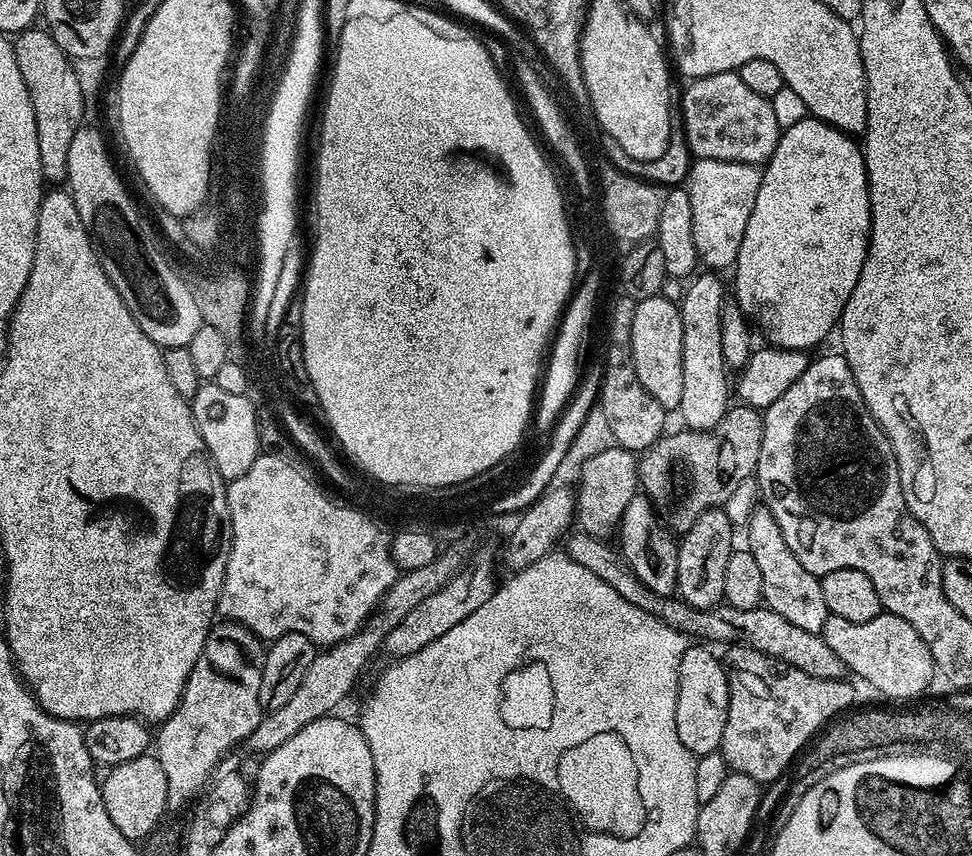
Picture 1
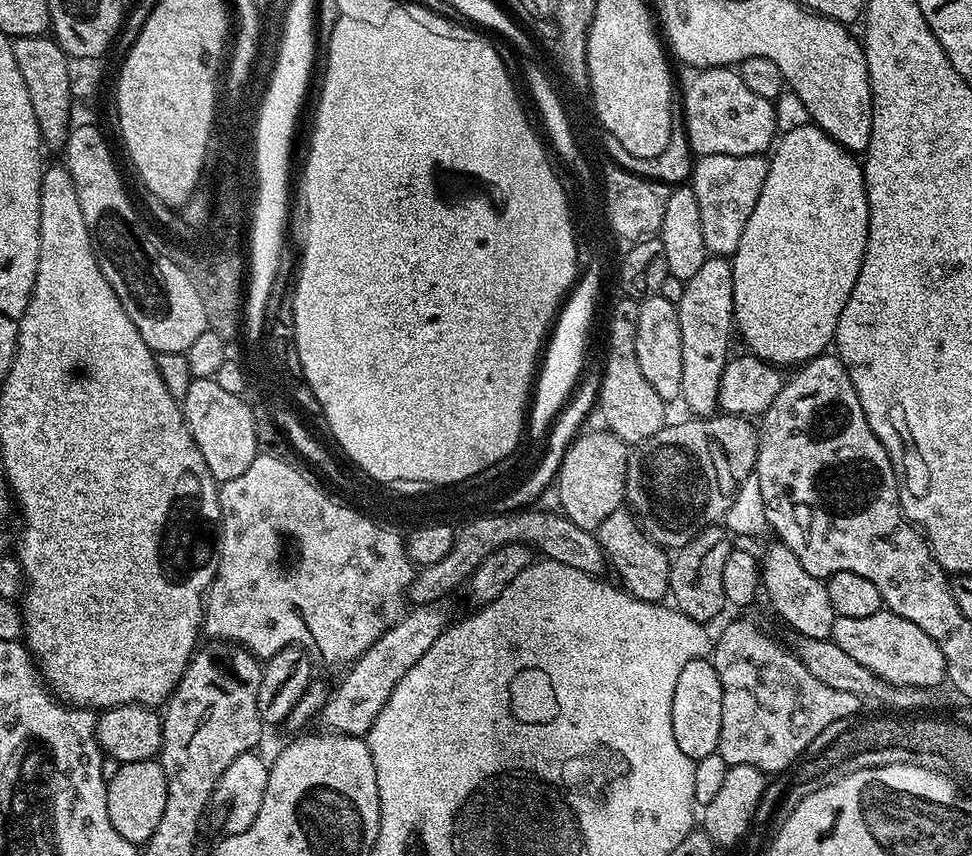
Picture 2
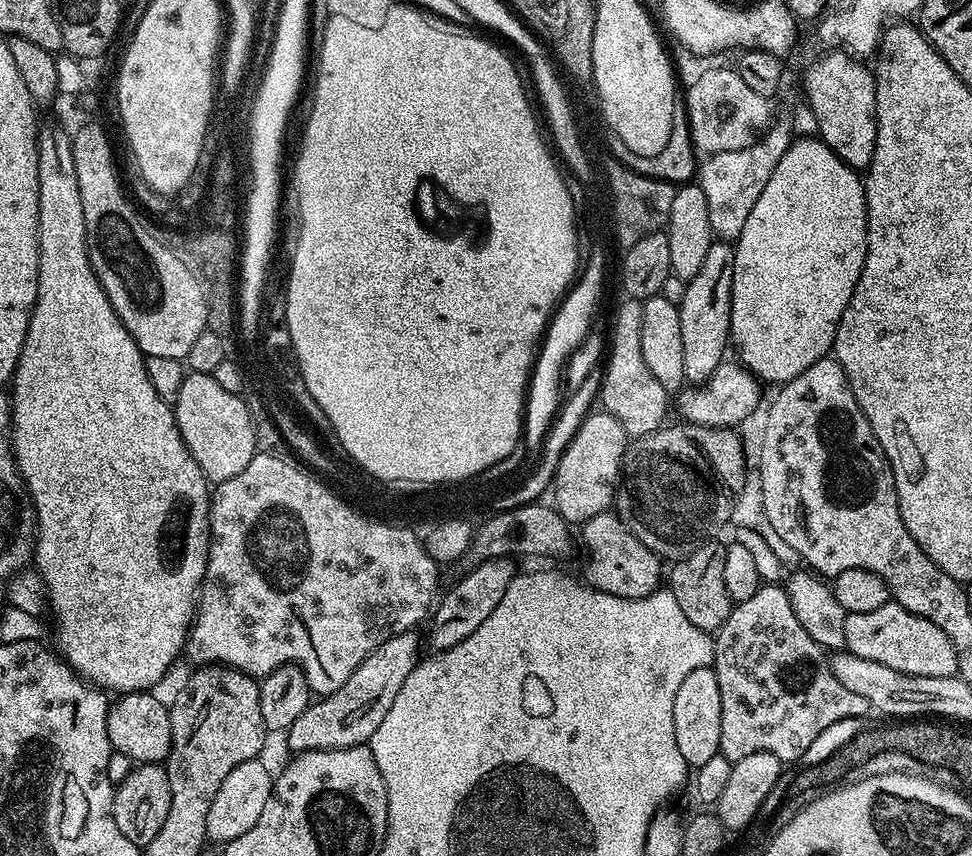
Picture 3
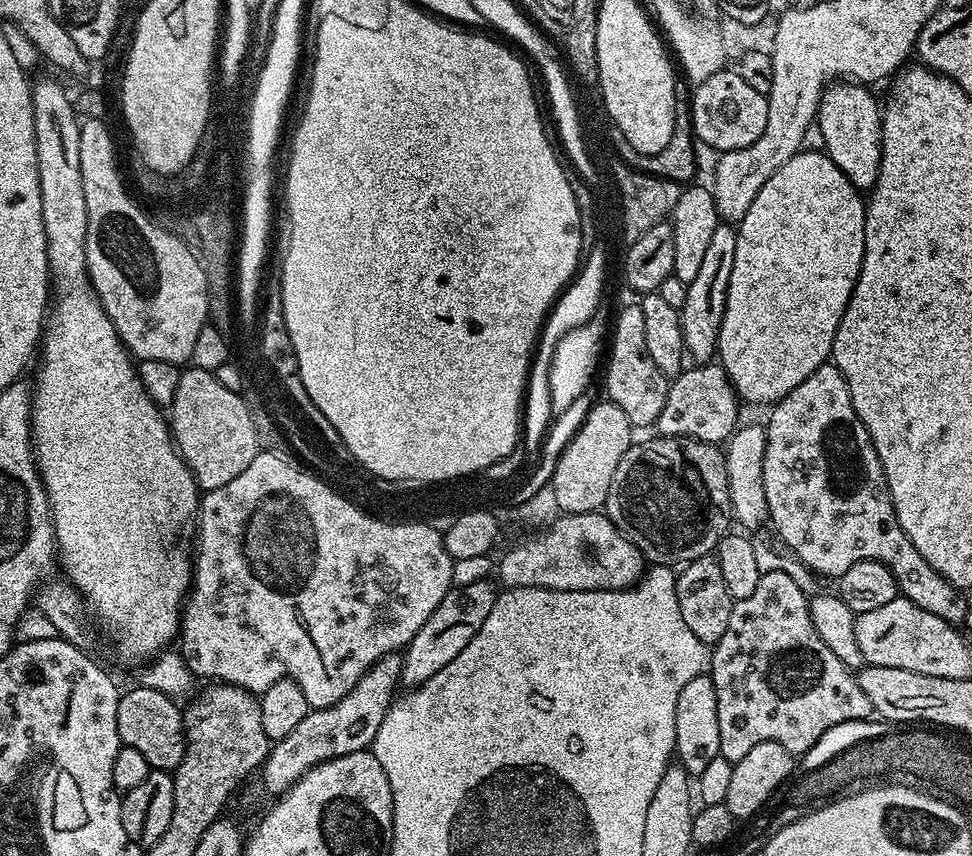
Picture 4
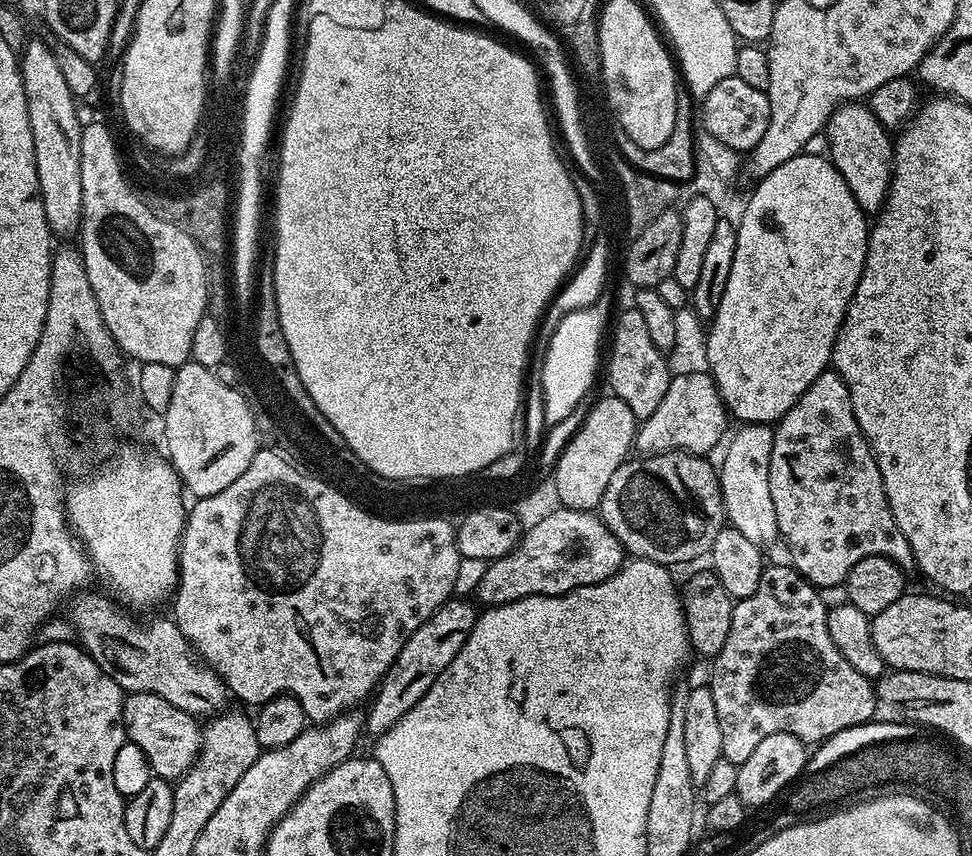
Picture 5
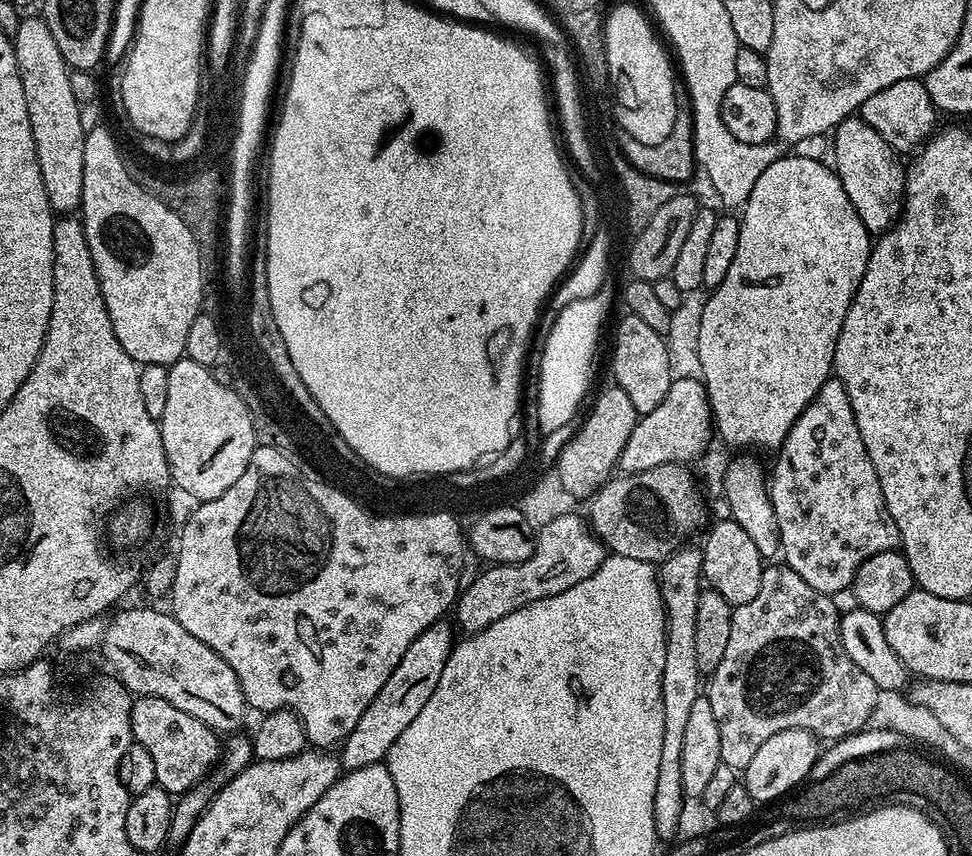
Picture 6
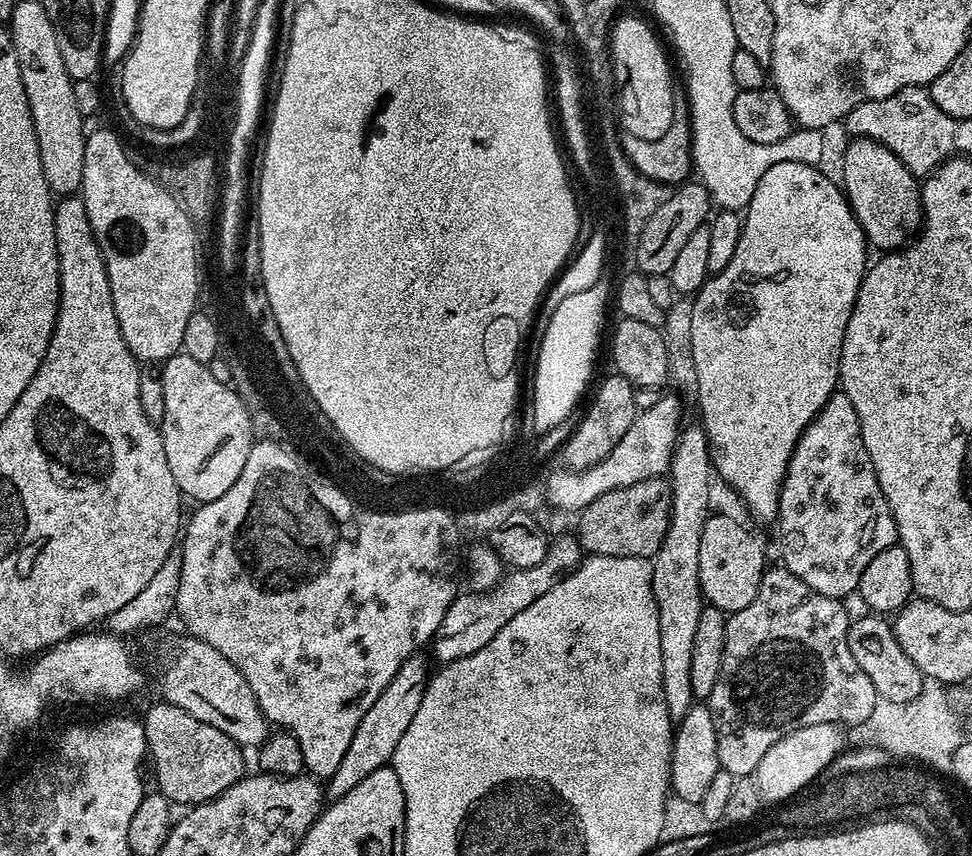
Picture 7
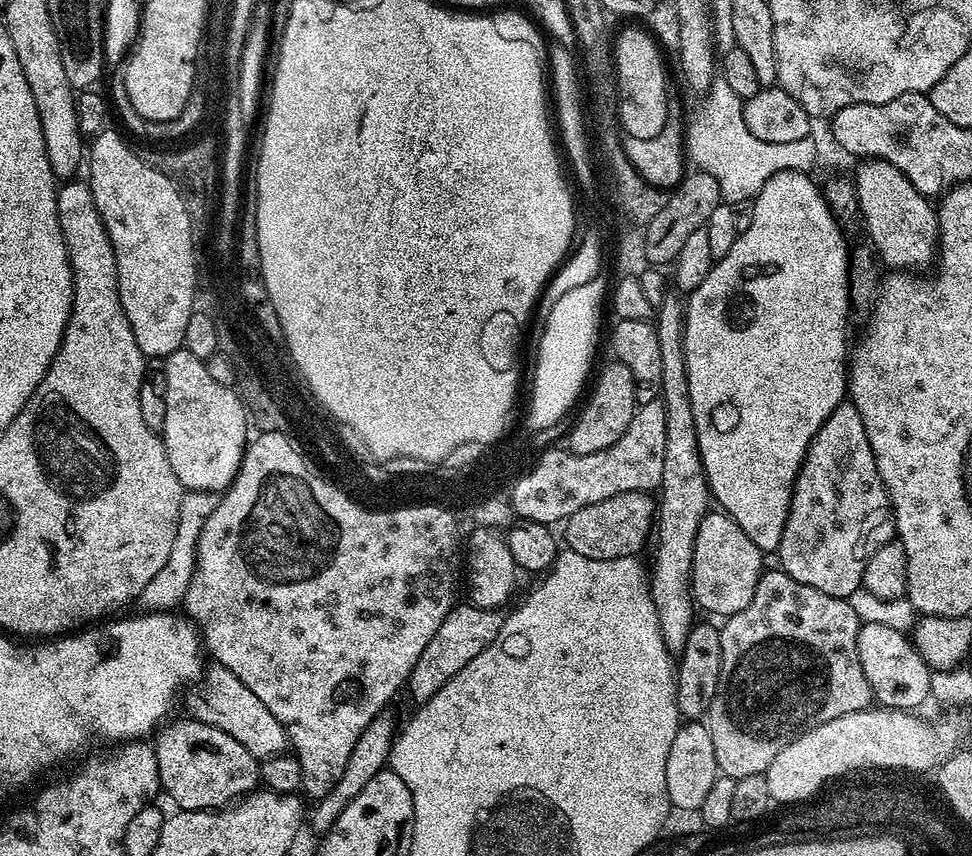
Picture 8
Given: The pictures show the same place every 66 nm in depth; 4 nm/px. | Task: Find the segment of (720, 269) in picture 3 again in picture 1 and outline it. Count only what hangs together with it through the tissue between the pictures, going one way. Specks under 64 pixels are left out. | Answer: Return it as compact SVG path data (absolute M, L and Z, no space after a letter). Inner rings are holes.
M701 271L691 281L693 284L685 287L684 297L679 302L682 314L682 402L678 415L684 419L683 427L694 432L711 432L730 407L730 372L722 358L720 345L720 295L724 292L724 284L716 276L719 275L715 271Z

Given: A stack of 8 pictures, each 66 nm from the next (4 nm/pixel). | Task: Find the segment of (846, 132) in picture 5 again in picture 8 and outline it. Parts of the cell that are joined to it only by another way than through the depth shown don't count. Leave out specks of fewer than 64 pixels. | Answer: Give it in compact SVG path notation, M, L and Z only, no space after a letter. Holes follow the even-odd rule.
M864 158L857 164L860 165L856 168L854 183L856 186L856 201L860 206L858 214L862 220L864 218L864 228L868 231L869 238L872 239L870 244L875 255L883 263L885 260L889 264L887 267L892 270L927 269L924 267L931 260L933 263L937 259L940 238L940 222L936 219L936 208L933 205L928 205L931 204L929 197L923 196L918 190L914 190L910 178L906 178L906 174L902 174L902 170L898 170L890 162Z

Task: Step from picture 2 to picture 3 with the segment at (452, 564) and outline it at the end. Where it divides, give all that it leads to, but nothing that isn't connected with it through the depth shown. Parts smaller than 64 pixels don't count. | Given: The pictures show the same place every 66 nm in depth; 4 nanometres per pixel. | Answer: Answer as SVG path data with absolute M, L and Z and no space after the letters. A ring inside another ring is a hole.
M533 502L508 512L498 512L483 520L483 531L476 535L470 551L484 560L497 560L499 556L560 556L574 544L574 532L568 521L561 518L551 503Z

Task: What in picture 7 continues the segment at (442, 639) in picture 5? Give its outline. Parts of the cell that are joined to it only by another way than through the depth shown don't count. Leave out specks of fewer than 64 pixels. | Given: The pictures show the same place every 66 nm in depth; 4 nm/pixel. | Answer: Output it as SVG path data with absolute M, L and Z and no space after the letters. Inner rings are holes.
M417 654L406 658L406 662L400 664L398 674L394 674L390 686L386 686L382 694L378 694L378 702L374 702L374 706L366 710L362 722L358 722L358 730L354 730L354 738L350 738L350 750L346 750L342 762L338 762L338 770L325 785L327 801L342 798L343 794L354 790L354 786L358 786L362 778L374 774L374 770L391 765L398 741L402 738L402 734L406 734L410 722L414 722L414 714L418 714L418 706L422 706L422 698L430 679L428 664L422 657L423 655Z

